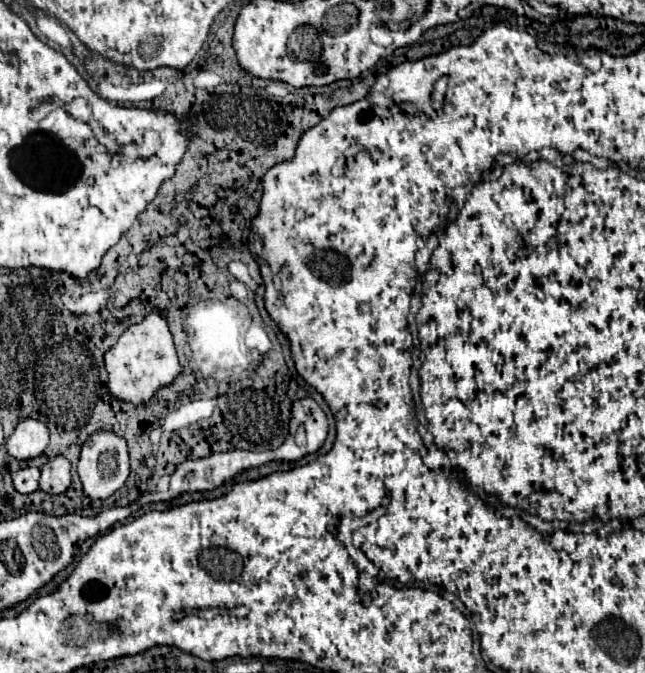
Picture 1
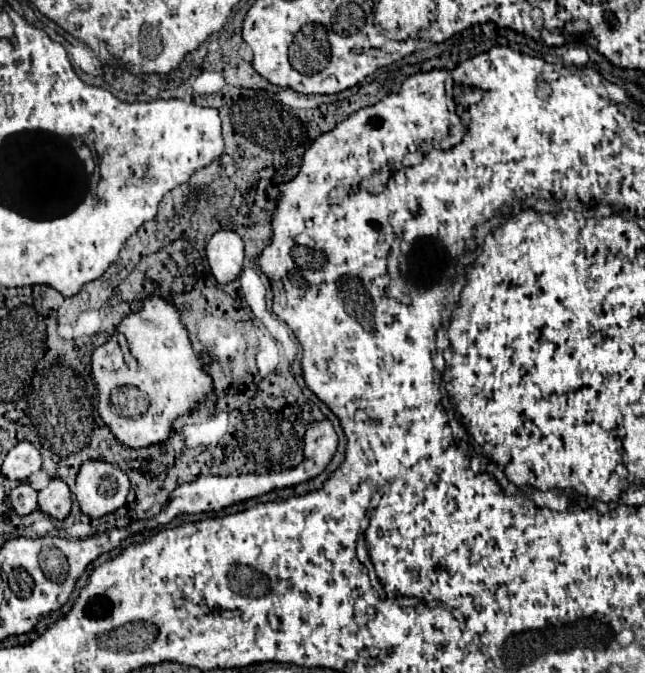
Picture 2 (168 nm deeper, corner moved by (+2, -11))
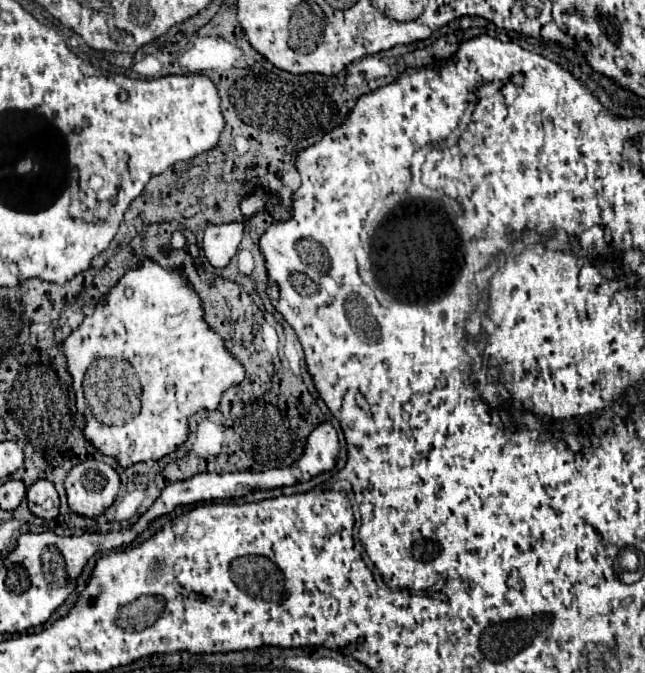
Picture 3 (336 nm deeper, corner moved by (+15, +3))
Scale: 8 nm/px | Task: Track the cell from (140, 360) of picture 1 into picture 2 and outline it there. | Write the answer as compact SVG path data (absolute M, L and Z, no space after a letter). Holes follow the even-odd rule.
M149 297L139 313L127 315L117 327L117 333L93 351L93 379L99 389L101 417L113 435L117 435L121 443L129 443L129 447L139 449L165 441L173 419L189 413L209 391L213 391L211 377L203 371L207 363L207 355L197 355L191 349L177 309L159 297ZM119 387L137 387L147 395L149 407L139 419L127 419L113 411L109 395Z

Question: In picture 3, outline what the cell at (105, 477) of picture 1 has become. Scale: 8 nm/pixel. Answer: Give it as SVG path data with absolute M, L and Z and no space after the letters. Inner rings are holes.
M92 459L84 461L84 465L76 465L76 469L68 473L64 487L70 511L92 519L102 515L114 503L120 477L110 465Z

